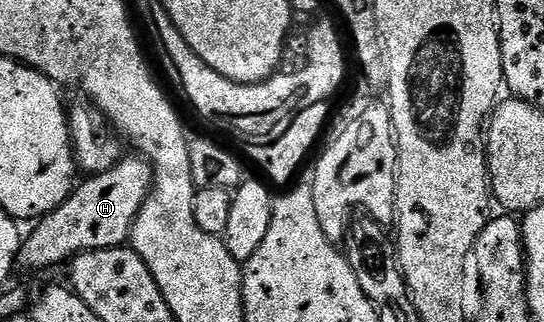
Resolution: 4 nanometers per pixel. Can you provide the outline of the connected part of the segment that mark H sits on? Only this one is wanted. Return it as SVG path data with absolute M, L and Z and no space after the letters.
M139 155L131 156L125 156L110 171L93 173L87 179L81 180L73 188L72 194L53 213L39 218L31 226L31 228L33 227L32 234L29 237L27 234L20 246L18 265L21 270L23 268L48 269L51 265L62 264L63 261L64 264L71 262L72 258L80 253L89 253L99 249L118 249L131 238L132 224L135 223L136 216L140 214L140 208L143 207L144 200L148 197L148 192L152 190L154 184L154 174L150 162L145 161Z

